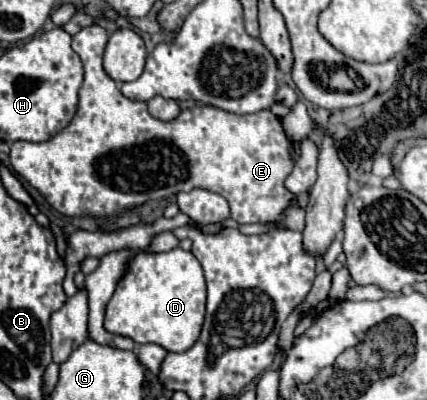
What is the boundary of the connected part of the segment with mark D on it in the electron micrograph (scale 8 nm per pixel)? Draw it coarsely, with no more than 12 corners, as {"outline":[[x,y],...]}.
{"outline":[[182,248],[138,252],[104,328],[186,352],[206,312],[202,266]]}

